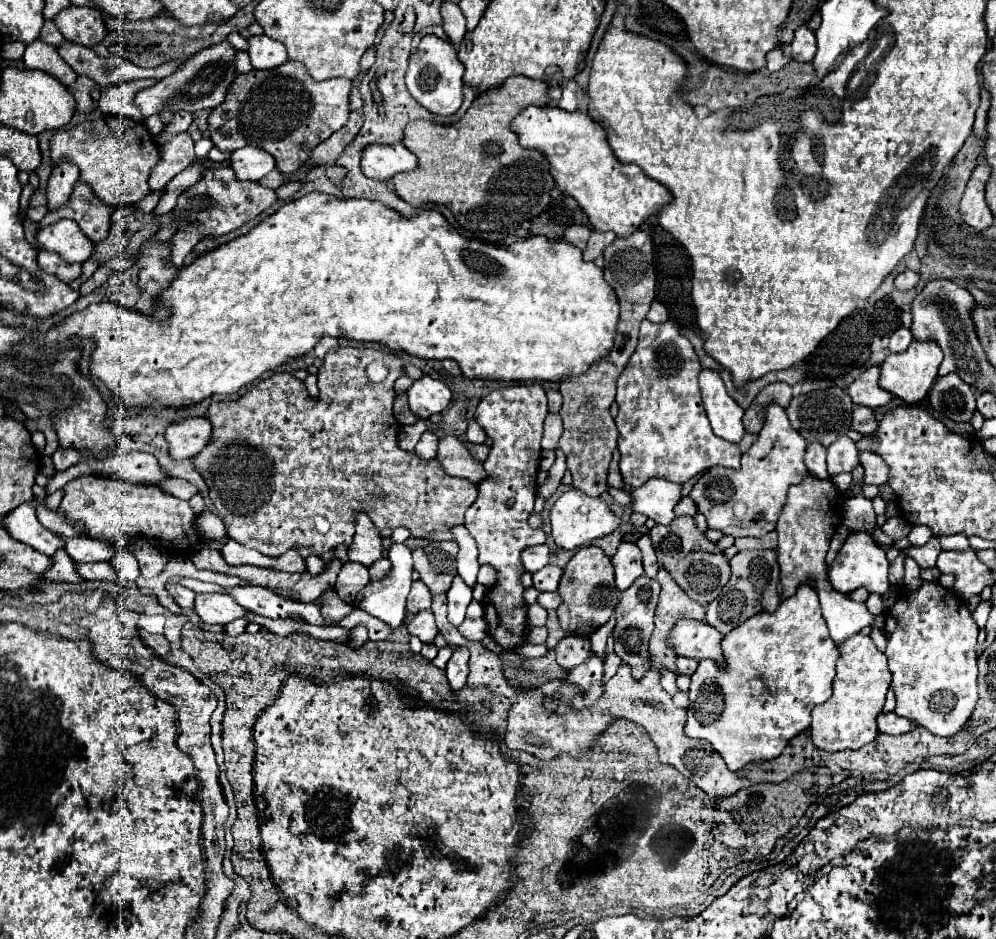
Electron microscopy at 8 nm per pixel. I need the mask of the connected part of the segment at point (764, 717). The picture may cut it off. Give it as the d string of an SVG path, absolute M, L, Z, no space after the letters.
M801 585L793 597L781 601L777 611L757 613L735 627L725 635L721 647L725 653L725 665L715 661L699 661L699 669L691 675L691 703L685 735L709 741L725 759L727 767L731 771L739 771L751 761L775 759L785 749L789 739L809 729L813 707L825 703L833 695L831 687L839 651L829 637L817 591L809 585Z

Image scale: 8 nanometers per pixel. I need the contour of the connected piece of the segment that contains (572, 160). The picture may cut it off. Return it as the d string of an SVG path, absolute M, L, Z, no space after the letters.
M529 105L527 111L513 119L511 131L517 133L521 147L537 149L549 159L549 173L557 187L577 199L595 231L613 231L617 237L629 237L645 219L671 201L667 187L649 179L637 165L621 163L613 155L603 127L583 111L569 113L553 105Z

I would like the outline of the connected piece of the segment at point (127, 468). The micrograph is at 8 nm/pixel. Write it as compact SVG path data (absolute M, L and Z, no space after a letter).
M123 451L113 457L97 459L97 457L87 457L81 459L77 465L65 469L65 471L55 473L45 487L46 495L49 496L57 489L63 488L69 481L81 475L105 475L105 477L117 477L129 483L139 483L139 485L157 485L161 479L167 479L157 463L157 459L149 453L141 451Z

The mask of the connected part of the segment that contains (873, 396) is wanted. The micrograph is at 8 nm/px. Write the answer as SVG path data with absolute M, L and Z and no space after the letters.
M873 365L867 371L863 371L847 387L847 393L853 399L853 403L865 405L865 407L871 407L871 409L877 409L877 407L887 405L893 399L893 395L889 395L887 391L883 391L877 381L879 381L879 367Z

